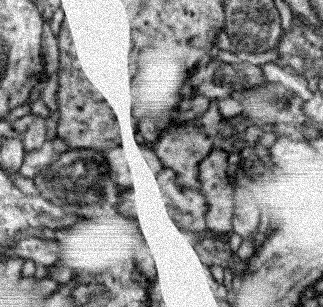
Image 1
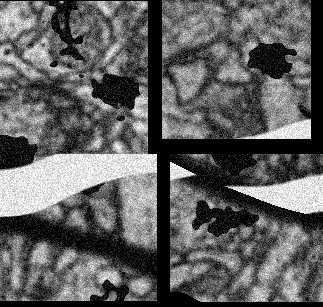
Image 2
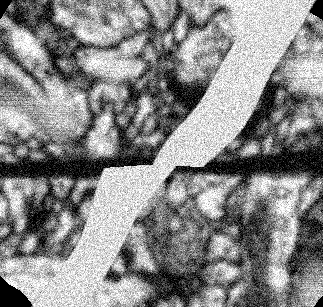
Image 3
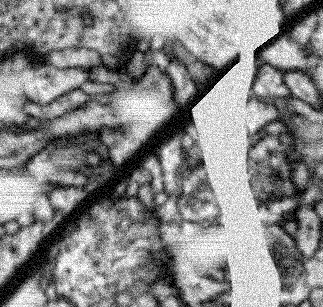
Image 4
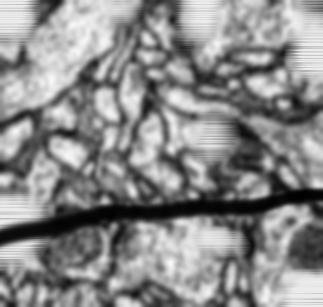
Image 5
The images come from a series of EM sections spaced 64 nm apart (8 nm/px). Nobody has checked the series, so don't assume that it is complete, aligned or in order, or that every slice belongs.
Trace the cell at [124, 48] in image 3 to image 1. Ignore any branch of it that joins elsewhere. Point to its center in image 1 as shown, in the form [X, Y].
[32, 139]

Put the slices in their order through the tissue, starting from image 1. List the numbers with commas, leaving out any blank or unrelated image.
1, 5, 4, 2, 3

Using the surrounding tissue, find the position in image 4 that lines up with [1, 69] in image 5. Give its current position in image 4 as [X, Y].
[319, 38]

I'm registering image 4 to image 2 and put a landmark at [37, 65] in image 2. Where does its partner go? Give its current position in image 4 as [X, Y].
[178, 281]

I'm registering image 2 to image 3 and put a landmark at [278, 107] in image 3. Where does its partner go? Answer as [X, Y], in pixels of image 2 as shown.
[40, 87]

